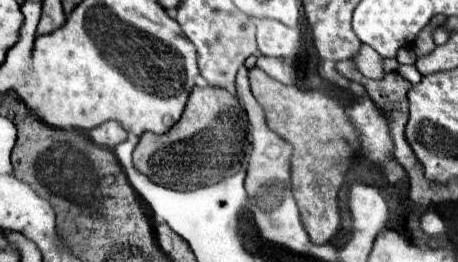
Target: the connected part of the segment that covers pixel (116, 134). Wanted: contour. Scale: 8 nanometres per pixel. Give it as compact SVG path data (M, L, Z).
M109 120L109 122L103 122L101 126L93 128L93 130L89 132L89 136L91 136L91 140L93 140L95 144L113 150L119 142L125 142L125 138L127 138L127 130L125 130L119 122Z

